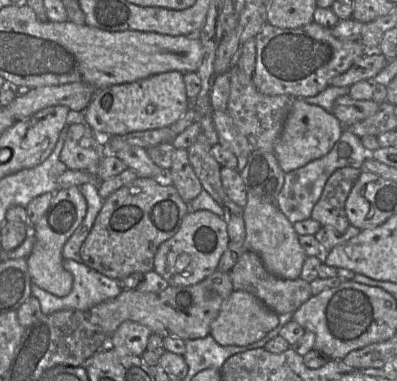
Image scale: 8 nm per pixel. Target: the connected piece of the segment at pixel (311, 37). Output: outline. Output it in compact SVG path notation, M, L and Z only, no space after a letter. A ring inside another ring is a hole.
M315 22L298 28L279 28L266 23L254 38L256 63L252 81L266 95L315 96L367 52L359 40L337 38L330 28Z

